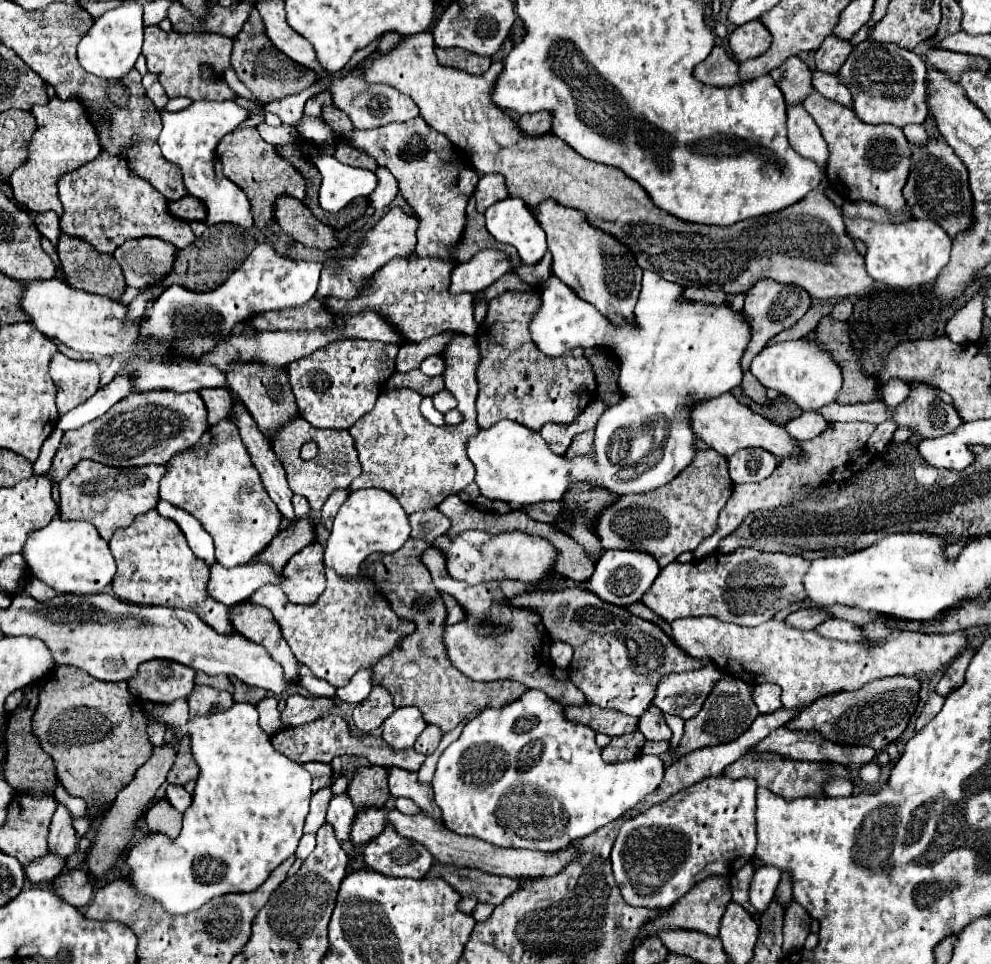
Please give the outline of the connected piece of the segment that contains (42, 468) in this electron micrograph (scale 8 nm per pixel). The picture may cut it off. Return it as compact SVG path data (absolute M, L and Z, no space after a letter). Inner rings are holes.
M56 428L56 430L50 434L50 438L44 442L38 460L34 462L34 476L46 476L46 474L48 474L50 464L52 464L52 458L54 458L54 454L56 454L56 448L58 448L62 436L64 436L64 432L62 432L60 428Z

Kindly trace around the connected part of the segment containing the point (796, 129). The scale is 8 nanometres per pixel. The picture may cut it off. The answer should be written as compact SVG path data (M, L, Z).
M790 104L786 108L788 114L788 140L790 146L804 158L826 166L828 160L828 146L816 128L814 118L802 108L802 104Z

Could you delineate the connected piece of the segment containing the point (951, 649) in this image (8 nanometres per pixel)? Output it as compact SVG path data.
M710 616L680 618L680 620L672 622L672 632L674 632L676 644L684 652L688 652L694 658L708 658L712 664L722 668L724 674L738 676L738 678L746 680L750 686L764 684L764 682L778 684L782 688L782 706L786 710L810 706L814 700L818 700L826 694L834 694L834 692L842 692L842 690L856 690L858 686L864 686L866 682L876 680L876 678L886 678L886 676L896 676L896 674L904 674L904 676L930 674L934 670L940 670L950 660L954 660L954 656L966 648L966 633L964 631L936 634L892 632L886 640L872 642L868 646L864 642L828 640L814 630L800 630L800 628L788 626L784 620L768 620L760 626L746 628L746 626L738 626L738 624L720 622L720 620L710 618Z

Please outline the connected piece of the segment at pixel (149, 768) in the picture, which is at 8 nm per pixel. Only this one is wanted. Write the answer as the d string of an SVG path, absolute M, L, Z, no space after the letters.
M168 744L168 746L162 746L162 748L154 748L154 754L150 756L150 760L138 768L134 780L118 792L112 808L104 814L100 826L98 826L98 832L96 832L96 838L94 838L94 846L90 848L88 852L88 864L90 864L90 870L94 876L102 876L114 862L116 858L122 854L126 842L134 836L136 832L136 820L138 816L146 810L146 804L152 802L154 794L158 792L158 788L162 784L166 784L166 776L174 764L174 746Z

